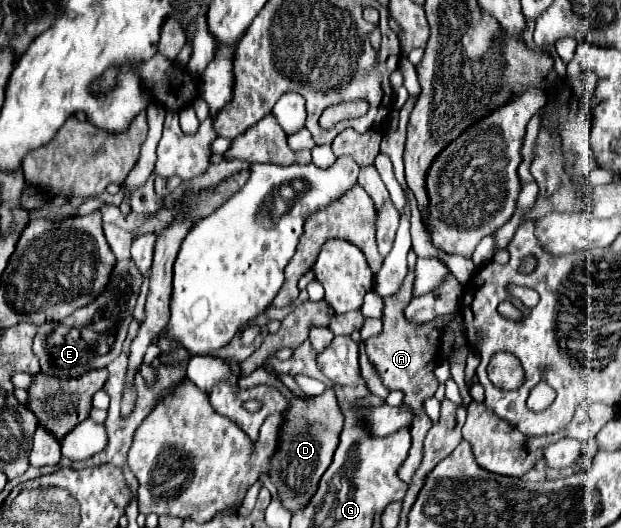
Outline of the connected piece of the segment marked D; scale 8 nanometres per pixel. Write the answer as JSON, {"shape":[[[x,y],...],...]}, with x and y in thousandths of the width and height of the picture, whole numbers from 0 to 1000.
{"shape":[[[425,697],[409,701],[396,716],[386,716],[383,727],[390,735],[406,735],[412,727],[441,727],[467,754],[467,773],[457,780],[457,803],[451,814],[448,852],[438,864],[435,909],[448,924],[448,939],[451,939],[451,951],[457,955],[457,962],[464,962],[467,970],[477,970],[477,966],[490,962],[496,955],[496,947],[506,939],[512,913],[515,913],[519,898],[525,894],[525,886],[531,883],[538,852],[544,845],[554,788],[544,777],[541,746],[538,746],[538,739],[528,735],[512,754],[480,758],[467,739],[461,739],[461,731],[451,720],[444,720],[438,708],[425,705]]]}

